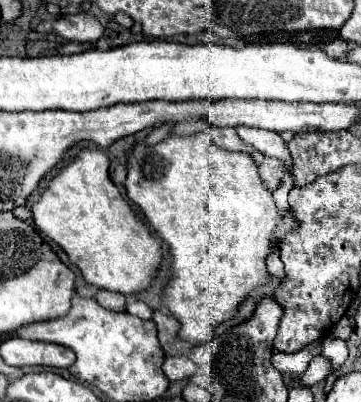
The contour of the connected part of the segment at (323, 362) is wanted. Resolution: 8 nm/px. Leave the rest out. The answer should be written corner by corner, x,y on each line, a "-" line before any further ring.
318,354
318,356
314,356
314,358
310,360
308,370
306,370
302,376
284,374
284,382
288,384
290,380
300,380
304,386
314,386
316,382
322,382
330,372
332,372
332,362
330,362
326,356

